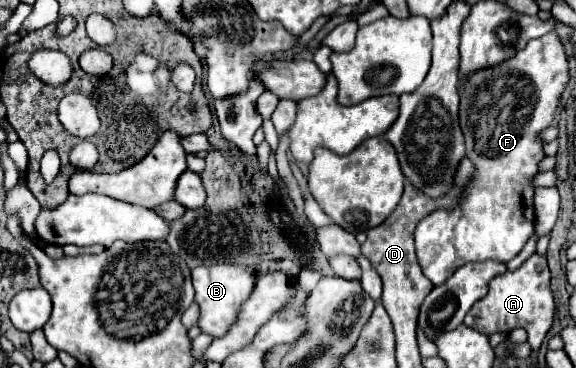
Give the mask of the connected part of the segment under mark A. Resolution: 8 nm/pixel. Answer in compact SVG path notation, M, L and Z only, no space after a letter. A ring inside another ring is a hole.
M537 252L531 254L517 270L507 270L489 282L487 296L481 298L477 304L473 304L473 308L465 316L465 326L481 334L495 334L495 332L509 334L513 328L525 328L529 334L527 342L531 350L537 352L545 334L553 324L553 314L555 314L555 302L549 288L549 278L551 276L547 268L547 258Z

